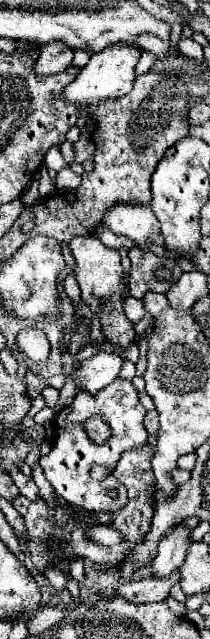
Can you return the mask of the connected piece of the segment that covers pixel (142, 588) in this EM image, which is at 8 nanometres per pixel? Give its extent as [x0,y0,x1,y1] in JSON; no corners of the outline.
[114,571,178,603]

